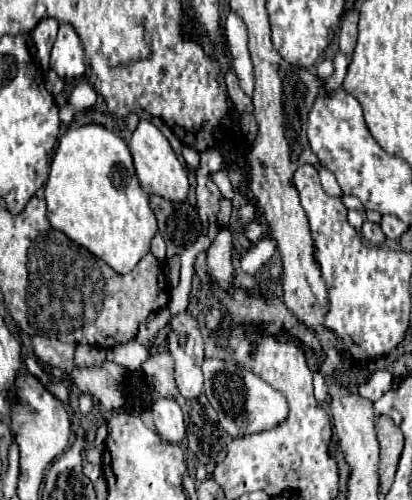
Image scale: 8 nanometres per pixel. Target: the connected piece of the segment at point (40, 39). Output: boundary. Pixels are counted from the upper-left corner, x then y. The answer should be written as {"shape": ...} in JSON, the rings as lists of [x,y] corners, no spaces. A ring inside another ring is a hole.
{"shape":[[[45,18],[41,20],[35,30],[31,32],[33,36],[33,42],[37,46],[37,58],[39,58],[39,66],[41,70],[49,70],[49,52],[53,48],[53,42],[55,42],[55,36],[57,36],[57,28],[59,28],[59,22],[55,18]]]}

